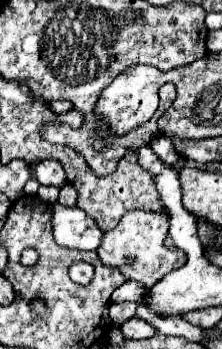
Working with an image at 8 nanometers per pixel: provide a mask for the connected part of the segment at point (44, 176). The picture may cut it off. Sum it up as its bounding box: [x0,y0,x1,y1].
[36,161,66,187]

